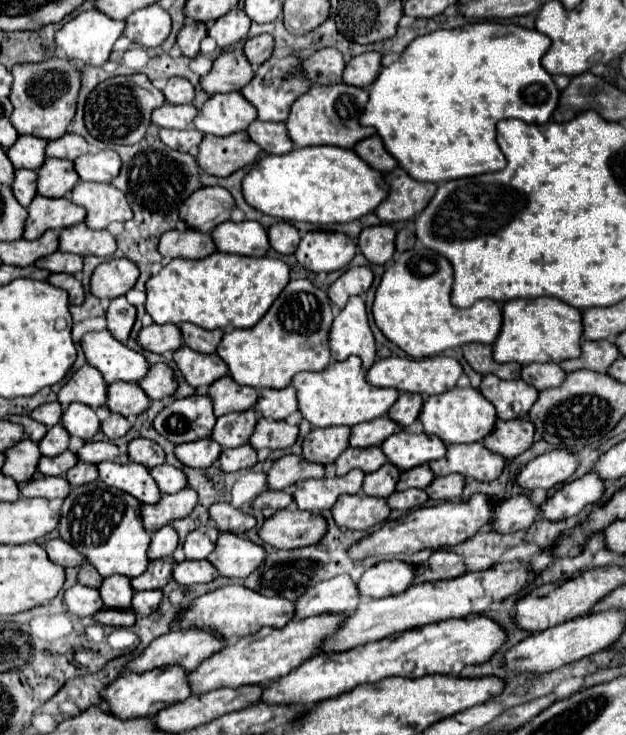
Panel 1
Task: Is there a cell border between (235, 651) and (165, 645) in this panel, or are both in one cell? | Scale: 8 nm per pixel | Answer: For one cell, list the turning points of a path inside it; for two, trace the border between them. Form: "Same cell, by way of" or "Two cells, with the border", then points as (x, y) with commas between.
Two cells, with the border (196, 668), (198, 664), (202, 663), (202, 660), (210, 657), (211, 653), (219, 652), (219, 649), (222, 649), (226, 642)

